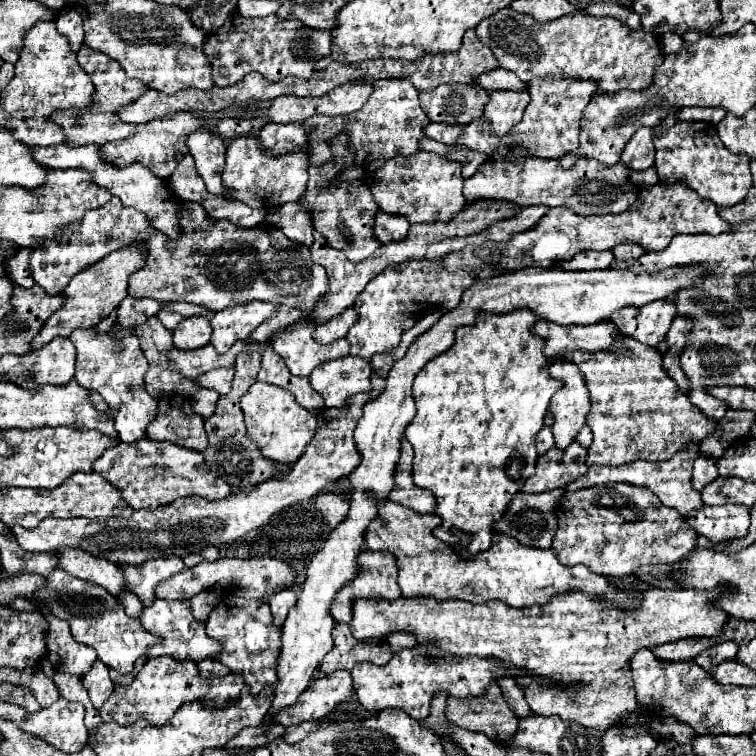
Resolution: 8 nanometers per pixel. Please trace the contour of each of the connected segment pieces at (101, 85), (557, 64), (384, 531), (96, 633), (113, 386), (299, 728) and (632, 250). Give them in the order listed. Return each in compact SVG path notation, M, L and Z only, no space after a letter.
M87 45L81 47L81 51L77 53L77 59L95 85L93 103L89 109L83 109L83 113L51 113L51 121L61 125L63 133L67 133L67 145L105 145L109 141L119 141L119 139L127 137L135 129L135 125L123 123L115 115L115 111L123 105L137 101L147 91L147 87L141 81L127 79L117 61L113 61L111 57L107 57L99 51L89 49Z
M505 7L505 9L499 9L497 13L493 13L491 17L483 19L475 27L475 31L477 31L477 37L487 47L491 47L491 51L499 59L499 65L503 69L513 71L523 83L529 83L533 77L539 77L539 75L549 75L549 73L561 75L563 73L563 75L573 75L579 79L595 79L597 89L601 93L617 93L621 89L639 91L653 83L655 67L659 67L665 57L663 47L655 35L645 33L643 29L633 31L623 21L617 21L613 17L593 17L585 11L575 11L567 17L539 23L531 15L523 15L523 13L513 11L511 7Z
M381 499L377 507L379 515L365 531L365 545L369 551L385 549L395 555L403 597L435 597L439 601L461 599L469 603L487 603L497 599L511 607L531 607L545 605L557 593L577 589L591 595L593 599L603 597L625 609L639 605L635 589L619 589L617 585L609 583L607 577L591 573L591 569L585 565L563 565L559 563L553 549L525 547L509 535L495 533L489 551L483 551L473 559L463 559L455 553L453 547L445 545L433 535L433 529L441 523L435 513L415 513L413 509L407 509L389 499Z
M53 569L47 577L47 585L43 589L39 589L39 593L35 593L33 597L35 601L43 603L49 607L49 611L57 617L65 617L71 625L71 633L73 639L77 643L83 645L91 645L99 659L119 671L119 673L131 673L133 671L133 663L147 653L147 649L155 643L157 637L153 637L151 633L147 633L143 629L143 625L139 623L139 619L131 619L125 615L123 605L117 597L109 595L103 587L87 583L83 579L75 579L73 575L65 573L63 569Z
M111 327L111 331L97 335L95 329L77 329L69 337L77 347L75 379L85 389L95 389L113 409L117 409L115 429L125 443L147 437L147 425L157 417L157 401L145 393L143 377L147 373L147 359L139 347L139 339L131 329Z
M307 721L307 723L299 723L299 725L295 725L295 727L289 727L283 739L285 739L287 743L297 743L301 741L303 737L307 737L307 733L311 733L311 731L319 729L319 727L321 727L321 725L319 725L319 723L315 723L315 721Z
M623 243L623 245L617 245L613 249L613 255L615 259L619 261L629 261L629 259L639 259L643 255L643 247L641 245L635 245L635 243Z

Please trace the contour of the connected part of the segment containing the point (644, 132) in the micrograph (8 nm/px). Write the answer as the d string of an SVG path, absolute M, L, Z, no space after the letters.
M641 127L625 145L623 153L621 153L621 161L635 169L635 171L643 171L649 169L655 161L655 147L653 147L653 139L651 139L651 129L649 127Z

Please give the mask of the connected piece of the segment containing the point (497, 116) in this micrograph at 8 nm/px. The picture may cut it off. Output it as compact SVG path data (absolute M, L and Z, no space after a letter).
M495 91L489 93L489 101L485 105L485 117L491 121L493 133L503 137L517 125L523 117L525 107L529 105L529 91Z

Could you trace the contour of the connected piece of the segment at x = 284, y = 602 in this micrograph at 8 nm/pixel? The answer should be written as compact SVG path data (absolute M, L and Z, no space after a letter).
M287 589L287 591L279 591L275 593L271 599L269 599L269 607L271 607L271 613L273 613L273 621L277 627L283 627L285 619L287 619L287 613L289 609L295 605L297 601L297 595L293 589Z

